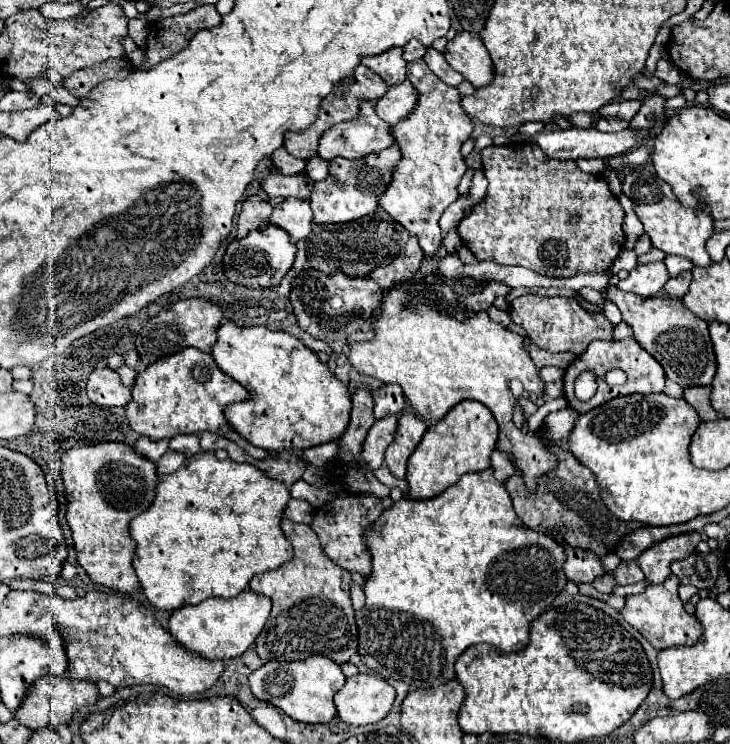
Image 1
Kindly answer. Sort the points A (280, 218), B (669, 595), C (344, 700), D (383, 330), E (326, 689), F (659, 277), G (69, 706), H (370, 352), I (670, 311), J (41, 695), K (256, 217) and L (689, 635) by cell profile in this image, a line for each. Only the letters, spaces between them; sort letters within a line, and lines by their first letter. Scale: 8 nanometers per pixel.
A
B L
C
D H
E
F
G J
I
K

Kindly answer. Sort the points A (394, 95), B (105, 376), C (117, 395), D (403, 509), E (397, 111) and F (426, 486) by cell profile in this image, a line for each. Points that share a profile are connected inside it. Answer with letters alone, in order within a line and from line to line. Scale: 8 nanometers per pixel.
A E
B C
D
F

